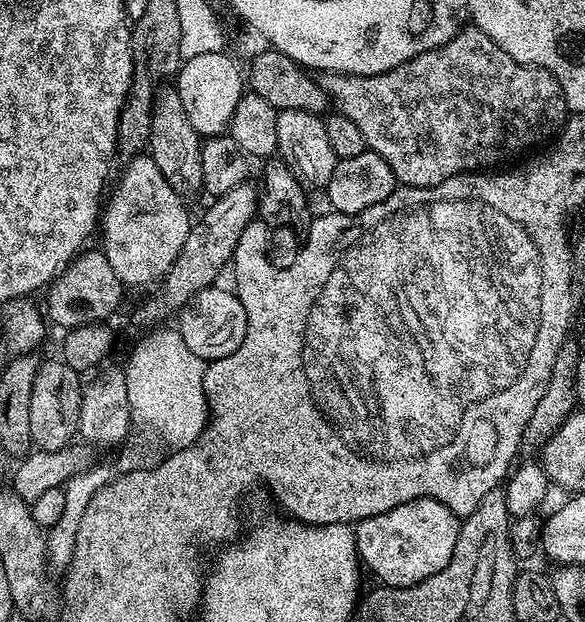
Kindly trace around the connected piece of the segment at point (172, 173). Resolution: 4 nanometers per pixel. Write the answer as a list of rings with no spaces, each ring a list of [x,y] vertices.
[[[169,83],[162,84],[153,95],[147,153],[153,157],[156,166],[163,171],[163,179],[167,179],[167,183],[171,183],[171,187],[179,194],[202,192],[202,140],[203,137],[195,131],[195,127],[187,119],[186,108],[183,107],[177,88]]]

